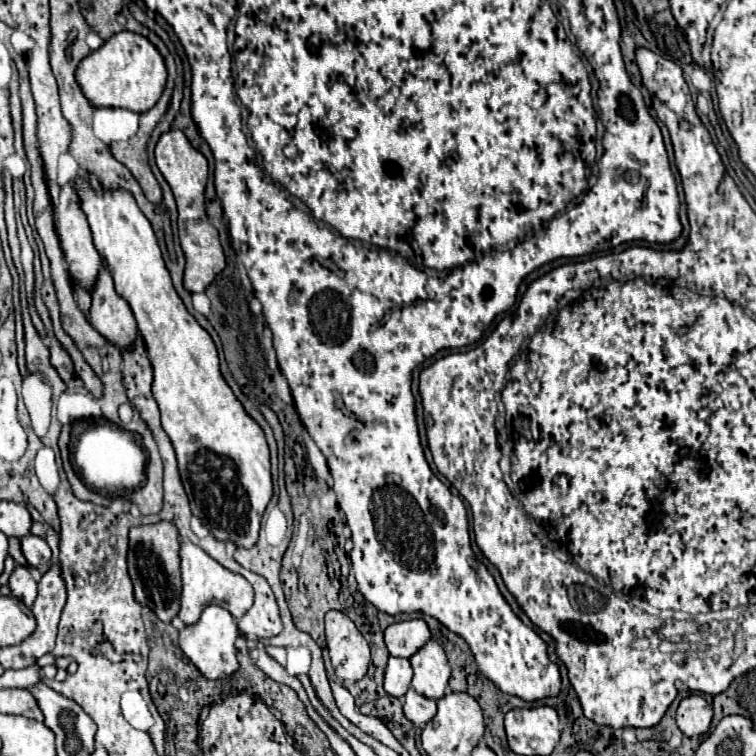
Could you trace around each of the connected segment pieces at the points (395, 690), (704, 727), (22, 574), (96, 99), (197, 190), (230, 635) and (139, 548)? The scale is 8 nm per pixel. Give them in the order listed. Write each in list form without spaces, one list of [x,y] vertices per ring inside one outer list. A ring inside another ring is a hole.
[[[389,657],[387,669],[385,669],[385,691],[391,697],[403,697],[411,689],[411,677],[413,669],[407,659],[395,659]]]
[[[701,695],[685,697],[677,707],[677,727],[687,737],[701,737],[709,731],[713,719],[711,705]]]
[[[15,567],[9,579],[9,589],[11,589],[11,595],[21,599],[27,607],[31,607],[37,597],[37,581],[33,579],[27,567]]]
[[[121,31],[107,39],[101,49],[89,53],[75,71],[75,81],[93,107],[119,107],[135,113],[149,111],[163,93],[167,69],[159,51],[141,35]]]
[[[169,131],[169,133],[161,135],[161,139],[155,147],[155,161],[157,161],[161,175],[169,183],[169,187],[175,195],[175,201],[177,201],[177,209],[179,209],[179,221],[177,221],[179,243],[185,253],[183,287],[189,293],[203,293],[207,289],[207,285],[217,277],[217,273],[221,273],[225,267],[225,255],[223,255],[223,249],[219,243],[219,233],[209,223],[207,213],[205,213],[203,191],[205,191],[205,183],[207,183],[207,159],[197,149],[191,147],[191,143],[183,135],[183,131]]]
[[[209,605],[205,607],[197,623],[187,625],[179,631],[179,645],[183,653],[191,659],[191,663],[199,669],[199,673],[215,681],[215,679],[225,679],[239,669],[237,649],[235,649],[237,635],[239,635],[239,629],[237,629],[235,617],[219,605]]]
[[[169,521],[131,527],[127,563],[129,563],[129,577],[133,581],[137,603],[147,605],[151,611],[155,611],[155,615],[163,623],[169,623],[179,613],[179,597],[181,597],[177,527]]]

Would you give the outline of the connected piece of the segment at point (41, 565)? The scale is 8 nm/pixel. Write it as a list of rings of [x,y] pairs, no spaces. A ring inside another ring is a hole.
[[[35,535],[21,537],[21,551],[27,563],[35,569],[45,569],[51,561],[51,549],[43,537],[35,537]]]

